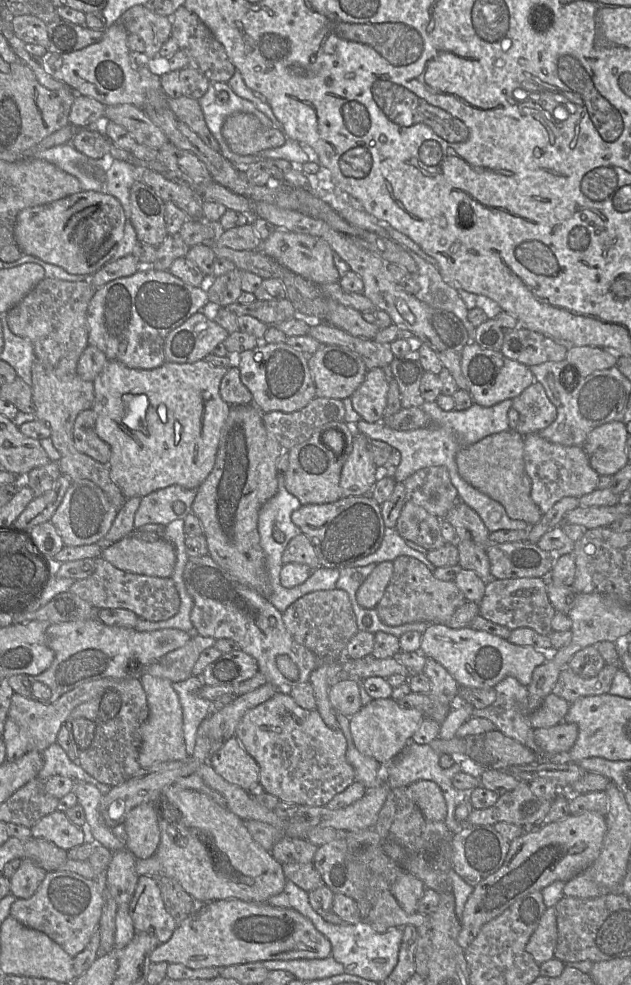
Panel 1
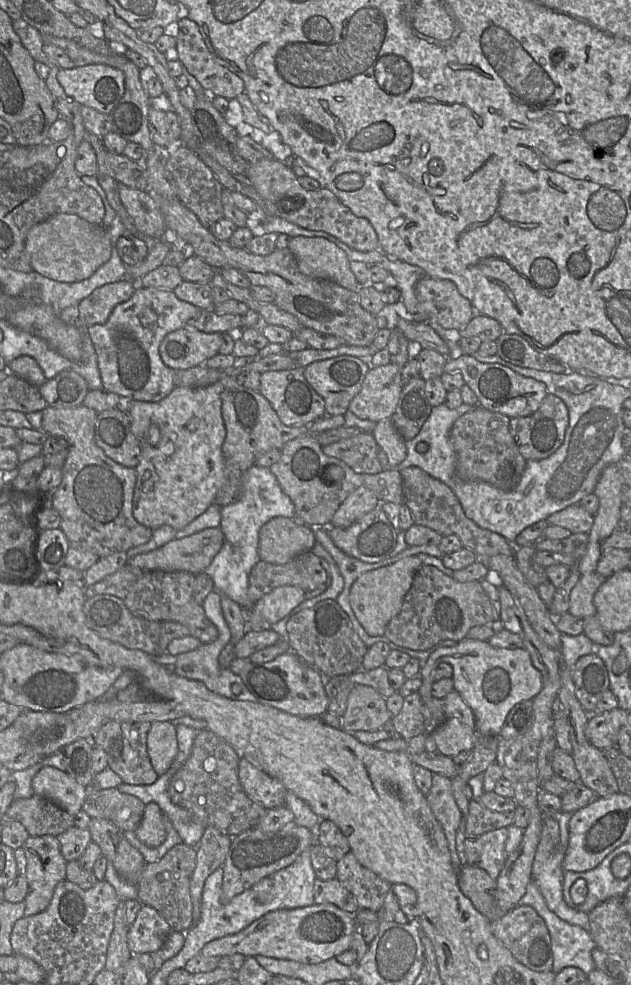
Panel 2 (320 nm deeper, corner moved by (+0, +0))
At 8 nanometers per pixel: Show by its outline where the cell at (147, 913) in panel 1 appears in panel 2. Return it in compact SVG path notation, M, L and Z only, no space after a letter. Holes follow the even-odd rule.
M143 904L128 930L129 950L135 955L157 952L171 932L170 925L161 914L155 908Z

